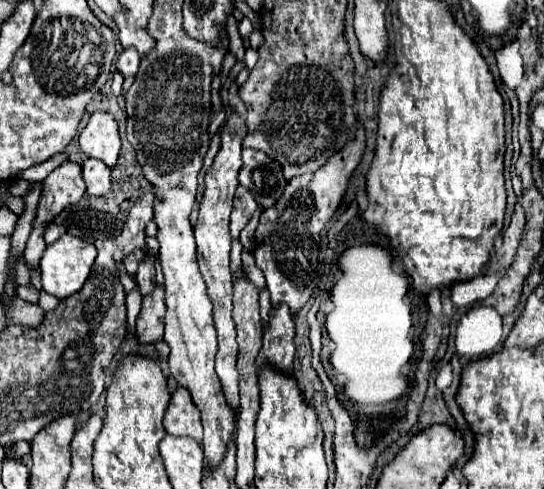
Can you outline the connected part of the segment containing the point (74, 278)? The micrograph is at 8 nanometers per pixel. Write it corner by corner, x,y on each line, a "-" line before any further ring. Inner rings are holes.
63,234
47,246
41,258
41,284
47,294
67,298
81,290
91,266
97,258
97,248
79,240
77,236

